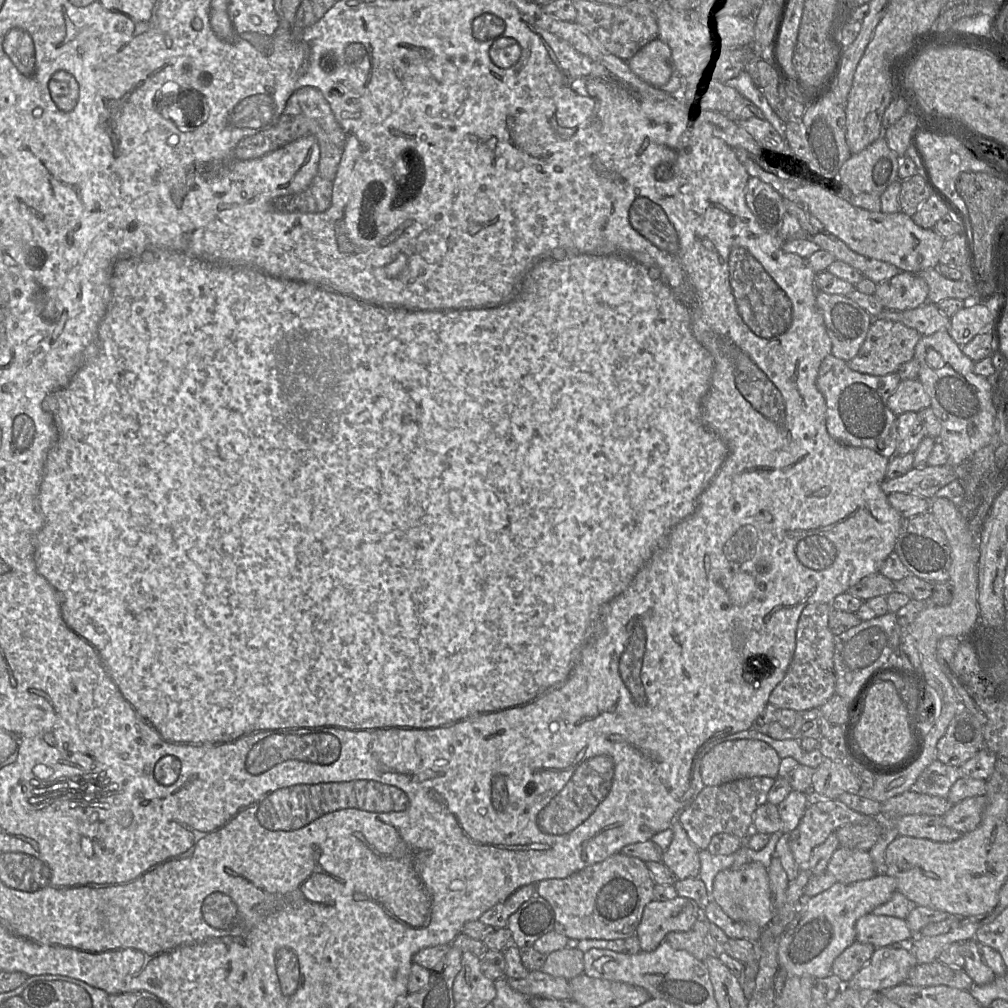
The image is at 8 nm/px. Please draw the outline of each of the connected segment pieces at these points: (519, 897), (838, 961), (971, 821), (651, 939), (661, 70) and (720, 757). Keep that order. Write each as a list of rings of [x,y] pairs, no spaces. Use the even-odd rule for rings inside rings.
[[[524,885],[513,892],[508,898],[484,912],[478,920],[492,926],[494,929],[507,927],[509,916],[535,894],[536,885]]]
[[[855,940],[832,963],[831,972],[842,984],[847,983],[870,960],[875,948],[871,944]]]
[[[985,795],[966,798],[955,804],[943,817],[943,823],[950,829],[961,834],[975,830],[982,818],[986,807]]]
[[[677,895],[667,901],[652,900],[643,911],[636,929],[641,951],[654,951],[670,932],[686,932],[701,918],[696,903]]]
[[[659,38],[646,43],[627,62],[637,77],[655,88],[664,88],[673,81],[671,51]]]
[[[755,739],[723,741],[713,745],[701,757],[699,770],[705,786],[718,786],[735,780],[753,777],[778,777],[781,758],[769,744]]]

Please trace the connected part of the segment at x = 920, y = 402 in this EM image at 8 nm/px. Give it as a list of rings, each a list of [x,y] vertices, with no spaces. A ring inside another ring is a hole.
[[[918,379],[901,380],[888,399],[889,409],[897,416],[905,412],[918,412],[930,406],[930,397]]]

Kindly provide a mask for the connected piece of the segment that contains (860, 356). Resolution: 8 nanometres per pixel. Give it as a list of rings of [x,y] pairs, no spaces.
[[[873,317],[866,339],[857,355],[846,363],[852,370],[864,374],[884,376],[897,372],[902,364],[914,357],[914,350],[921,336],[916,329],[907,327],[900,322],[874,319]]]

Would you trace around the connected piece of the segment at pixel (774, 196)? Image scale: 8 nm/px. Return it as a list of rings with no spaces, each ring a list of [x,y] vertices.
[[[749,177],[745,200],[760,226],[768,233],[780,237],[786,214],[784,198],[768,183]]]

